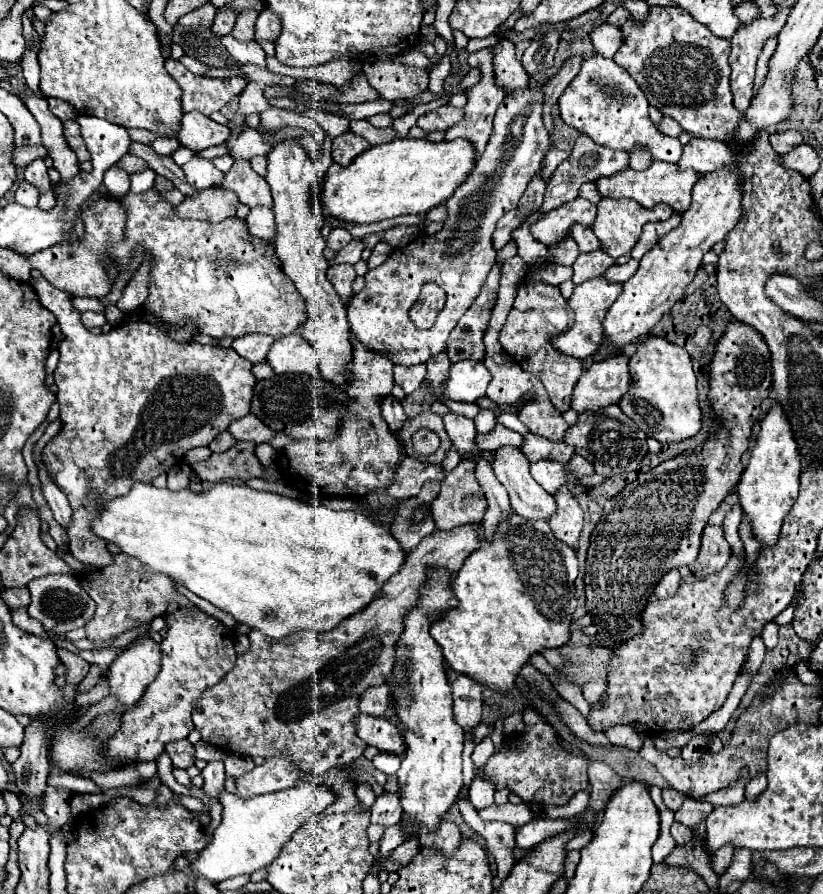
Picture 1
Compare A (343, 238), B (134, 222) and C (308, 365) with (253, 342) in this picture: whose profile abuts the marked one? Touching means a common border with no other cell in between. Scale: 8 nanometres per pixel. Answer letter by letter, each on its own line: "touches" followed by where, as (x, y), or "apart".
A: apart
B: touches (257, 333)
C: touches (269, 348)

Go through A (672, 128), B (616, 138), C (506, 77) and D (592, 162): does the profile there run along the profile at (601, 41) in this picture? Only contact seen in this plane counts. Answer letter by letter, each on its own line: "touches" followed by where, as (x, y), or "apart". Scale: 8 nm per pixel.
A: apart
B: touches (603, 56)
C: apart
D: apart

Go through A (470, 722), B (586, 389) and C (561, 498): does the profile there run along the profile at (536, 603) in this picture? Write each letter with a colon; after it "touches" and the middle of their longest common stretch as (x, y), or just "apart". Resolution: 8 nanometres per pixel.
A: touches (468, 677)
B: apart
C: touches (559, 539)

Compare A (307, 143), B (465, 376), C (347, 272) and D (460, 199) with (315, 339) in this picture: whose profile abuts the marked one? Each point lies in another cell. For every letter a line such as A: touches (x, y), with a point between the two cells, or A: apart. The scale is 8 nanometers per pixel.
A: touches (304, 150)
B: apart
C: touches (333, 286)
D: touches (348, 321)

